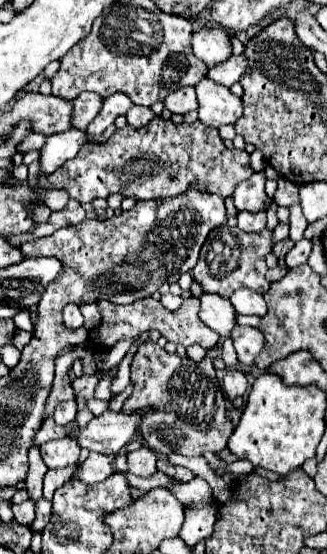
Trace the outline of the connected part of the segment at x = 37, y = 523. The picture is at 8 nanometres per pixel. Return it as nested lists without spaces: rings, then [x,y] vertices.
[[[38,499],[36,501],[36,519],[30,525],[32,533],[42,533],[42,527],[50,521],[50,511],[52,511],[52,503],[50,501],[46,501],[46,499]]]

